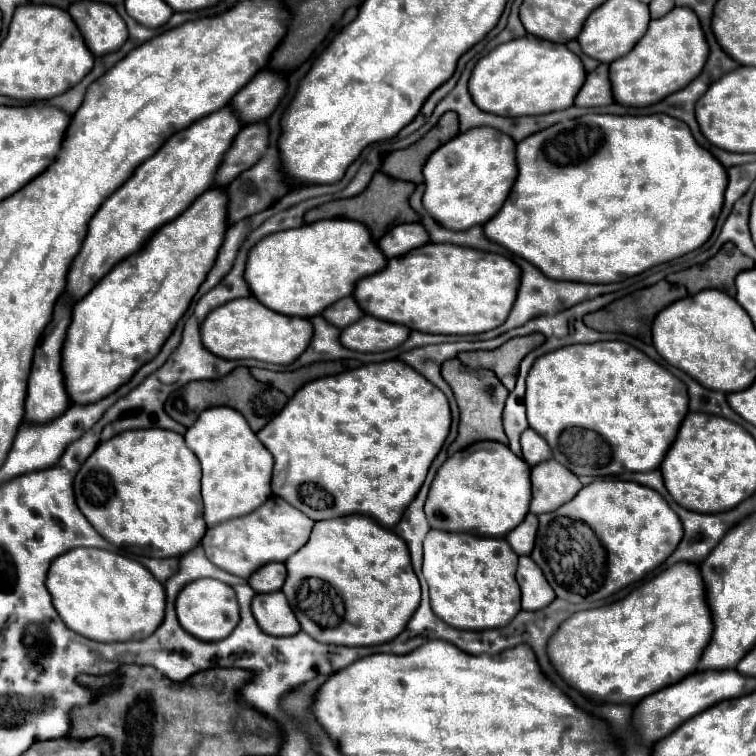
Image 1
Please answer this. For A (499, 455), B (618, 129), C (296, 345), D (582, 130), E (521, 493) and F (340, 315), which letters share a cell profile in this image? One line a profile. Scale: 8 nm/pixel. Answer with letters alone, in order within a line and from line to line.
A E
B D
C
F

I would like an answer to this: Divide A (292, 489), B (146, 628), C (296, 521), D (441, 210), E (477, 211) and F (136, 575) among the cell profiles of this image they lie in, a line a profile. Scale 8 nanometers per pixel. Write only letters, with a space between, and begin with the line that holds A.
A
B F
C
D E

